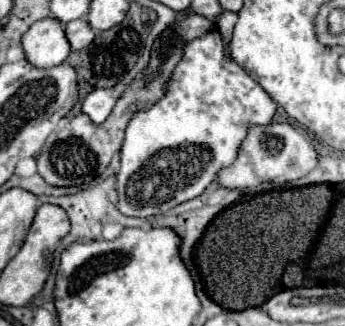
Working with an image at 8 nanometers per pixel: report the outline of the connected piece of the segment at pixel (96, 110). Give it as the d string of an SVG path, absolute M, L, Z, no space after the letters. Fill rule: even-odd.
M92 91L82 105L82 111L94 121L94 123L104 123L108 119L108 115L112 113L116 99L120 99L120 95L116 95L114 91Z

